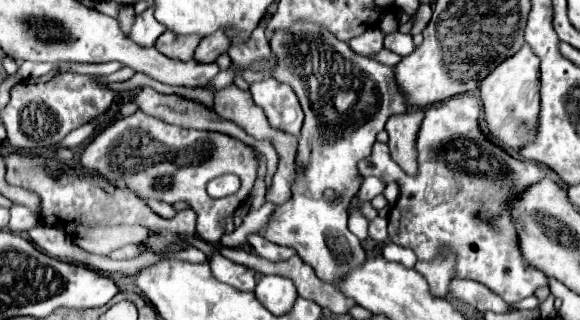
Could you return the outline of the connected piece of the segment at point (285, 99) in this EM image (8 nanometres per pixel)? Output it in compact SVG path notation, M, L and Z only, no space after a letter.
M266 78L250 86L254 102L266 112L270 124L288 134L298 136L304 120L304 112L292 88L280 84L274 78Z

